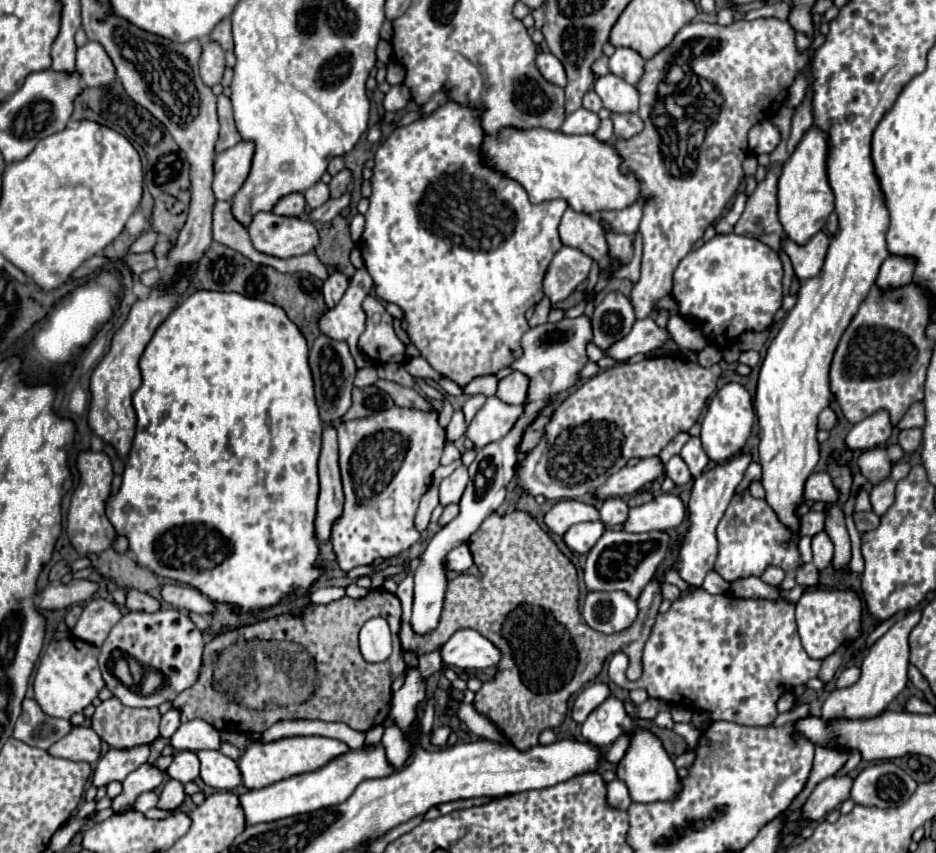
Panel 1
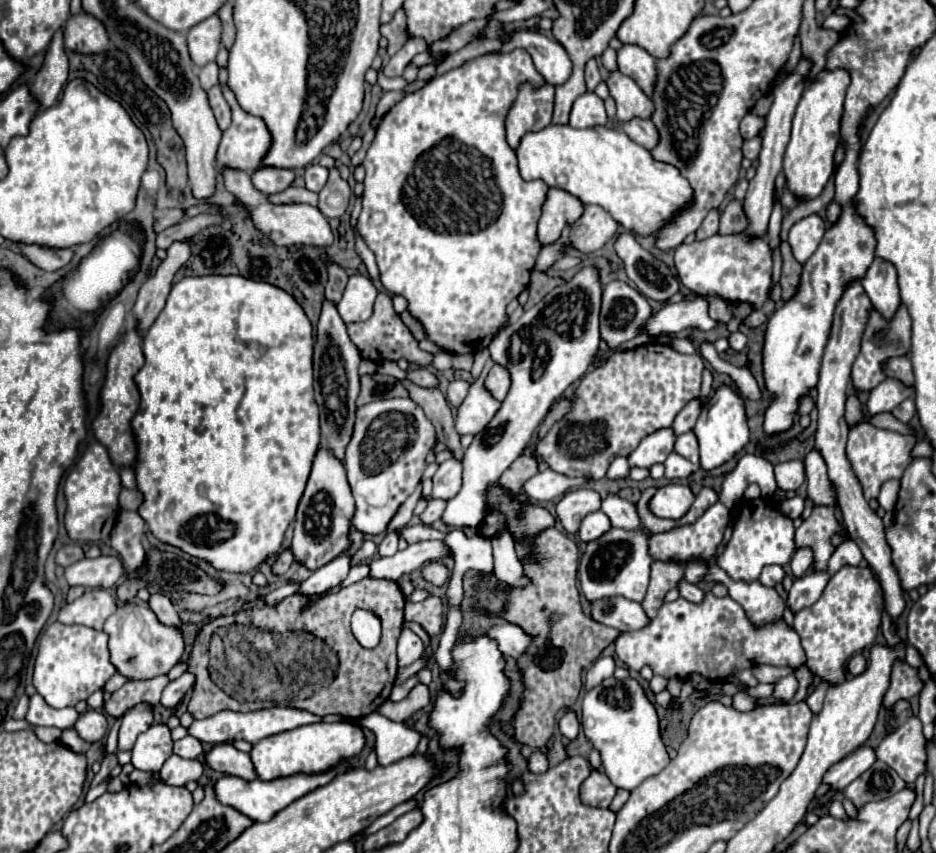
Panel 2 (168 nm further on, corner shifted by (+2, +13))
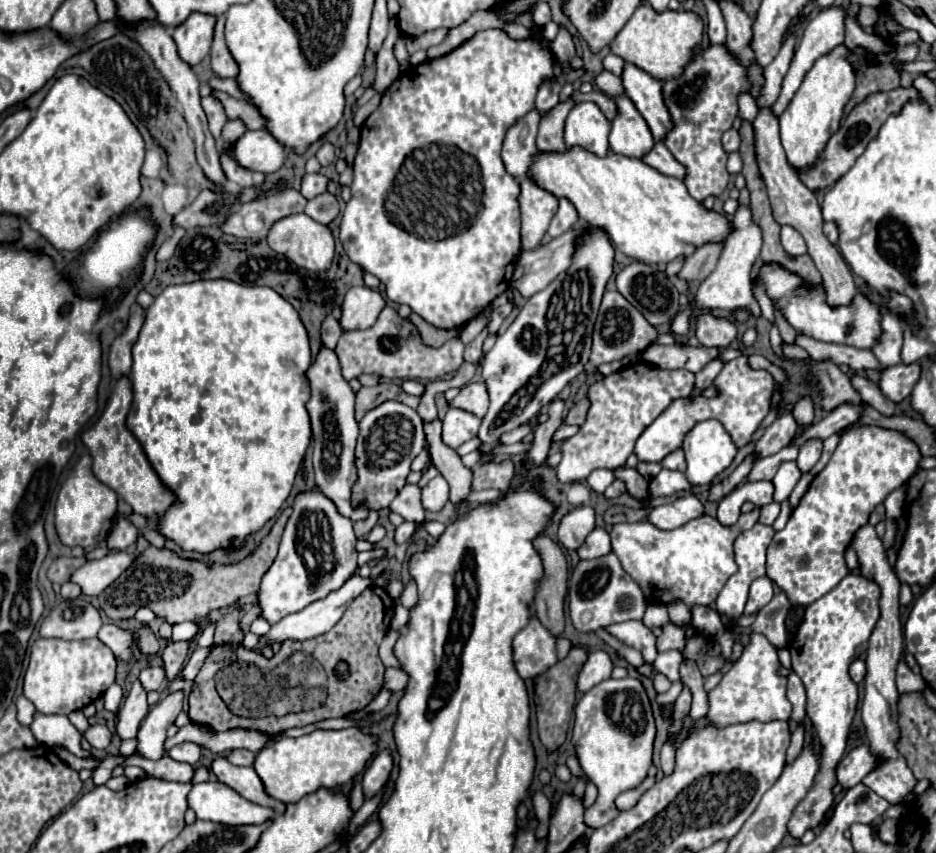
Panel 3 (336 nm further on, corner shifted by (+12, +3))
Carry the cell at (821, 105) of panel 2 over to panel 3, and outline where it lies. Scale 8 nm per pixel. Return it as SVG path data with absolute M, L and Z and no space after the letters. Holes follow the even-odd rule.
M842 43L842 45L834 47L830 53L816 59L812 69L804 75L802 85L790 99L788 107L780 115L782 147L786 151L790 165L796 169L812 167L812 163L818 159L820 151L824 149L824 143L828 143L828 139L840 125L844 107L850 101L854 87L856 87L854 67L848 61L848 57L850 57L850 51Z

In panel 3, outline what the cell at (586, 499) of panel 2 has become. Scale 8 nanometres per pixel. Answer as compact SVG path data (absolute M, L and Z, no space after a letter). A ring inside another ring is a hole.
M590 505L570 511L558 527L558 539L566 549L578 549L594 529L594 509Z

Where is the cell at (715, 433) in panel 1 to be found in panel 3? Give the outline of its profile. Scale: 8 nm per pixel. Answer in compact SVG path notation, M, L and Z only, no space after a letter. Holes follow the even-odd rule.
M716 419L700 421L682 443L692 485L708 485L716 475L730 467L736 457L736 445Z

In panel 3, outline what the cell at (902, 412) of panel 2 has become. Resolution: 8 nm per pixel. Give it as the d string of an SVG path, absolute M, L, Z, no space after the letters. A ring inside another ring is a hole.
M854 373L854 375L850 377L850 383L852 383L852 387L856 389L856 393L858 393L868 405L872 405L874 409L878 409L878 411L884 413L884 415L894 415L896 405L894 405L894 401L890 401L890 399L886 399L886 397L882 395L878 383L874 383L874 381L858 375L858 373Z

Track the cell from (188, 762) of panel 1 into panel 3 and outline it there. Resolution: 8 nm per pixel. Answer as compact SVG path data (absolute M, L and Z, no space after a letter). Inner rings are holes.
M180 743L176 747L172 747L168 751L168 755L176 761L184 761L184 763L190 763L190 765L196 765L198 759L200 759L200 751L202 747L196 745L196 743Z

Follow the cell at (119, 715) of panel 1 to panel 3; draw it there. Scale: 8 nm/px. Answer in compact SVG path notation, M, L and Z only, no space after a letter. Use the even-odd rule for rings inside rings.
M146 667L142 669L142 683L146 691L156 691L164 681L164 667Z

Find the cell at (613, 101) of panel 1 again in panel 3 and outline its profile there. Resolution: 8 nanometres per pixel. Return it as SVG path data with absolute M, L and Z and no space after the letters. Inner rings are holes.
M626 95L616 97L616 103L618 115L612 121L610 149L618 155L642 159L654 147L652 133L648 131L644 117L636 111L634 103Z

